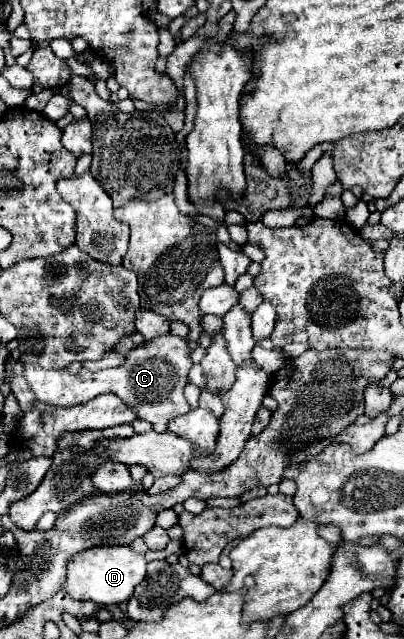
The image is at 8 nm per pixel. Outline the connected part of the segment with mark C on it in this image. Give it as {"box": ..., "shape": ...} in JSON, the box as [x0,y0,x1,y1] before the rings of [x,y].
{"box":[23,333,193,431],"shape":[[[165,333],[133,347],[119,367],[101,371],[87,371],[81,367],[77,373],[71,373],[69,369],[43,369],[37,363],[23,363],[23,377],[41,403],[71,407],[87,403],[101,393],[115,393],[123,403],[127,403],[131,411],[139,415],[139,419],[149,421],[155,431],[167,431],[167,425],[173,417],[185,415],[191,409],[183,397],[183,389],[189,383],[187,373],[191,365],[193,363],[187,353],[185,339],[173,333]]]}

